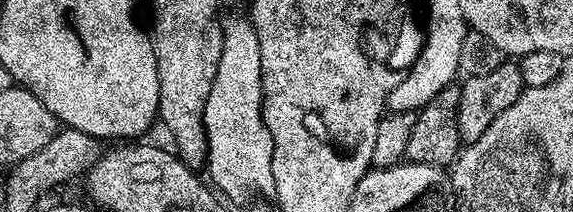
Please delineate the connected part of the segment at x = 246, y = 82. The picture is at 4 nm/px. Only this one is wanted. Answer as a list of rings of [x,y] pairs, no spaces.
[[[230,16],[221,21],[222,49],[220,50],[220,66],[216,70],[216,78],[212,82],[212,94],[208,94],[208,102],[204,106],[204,126],[206,127],[206,163],[205,171],[210,171],[208,180],[219,193],[227,192],[230,196],[246,196],[259,188],[266,194],[273,193],[274,179],[272,178],[272,134],[268,134],[268,126],[262,117],[262,67],[260,66],[260,38],[256,38],[256,30],[249,19]]]

